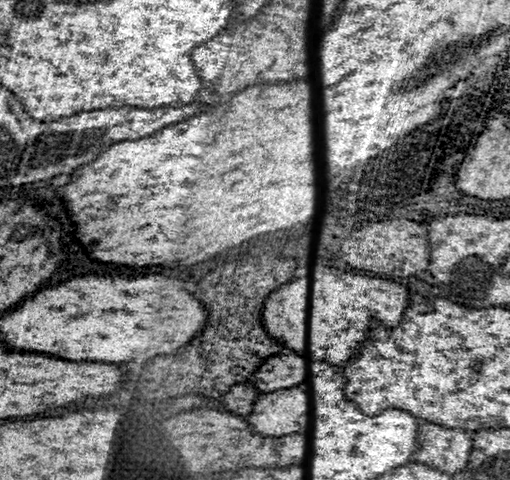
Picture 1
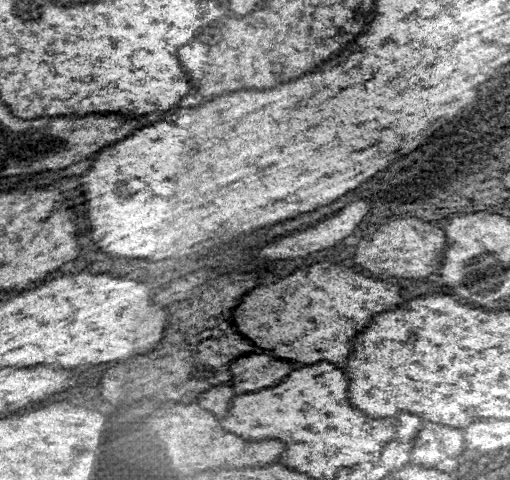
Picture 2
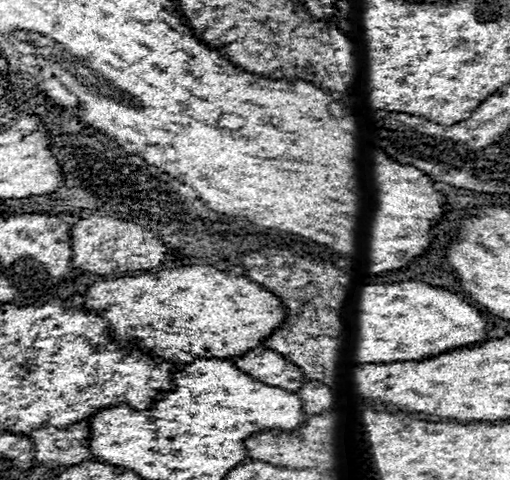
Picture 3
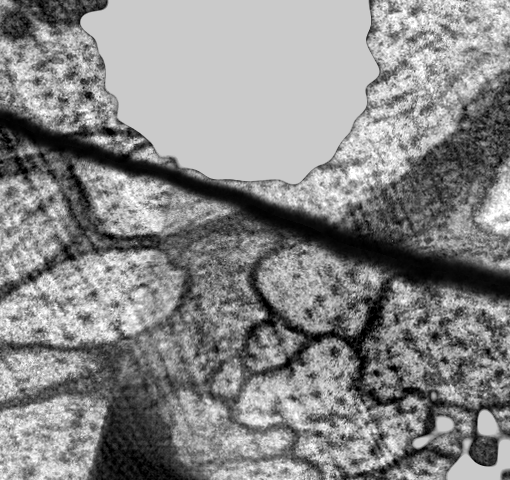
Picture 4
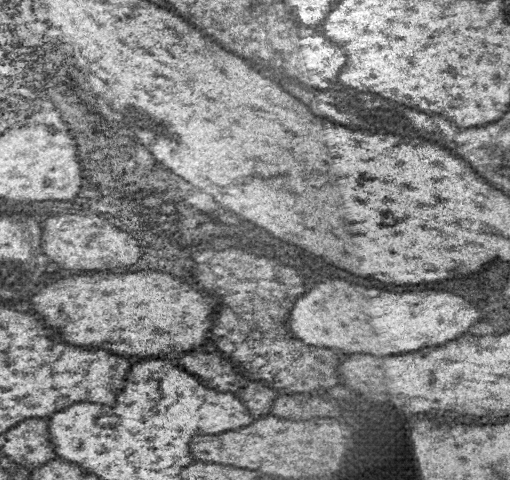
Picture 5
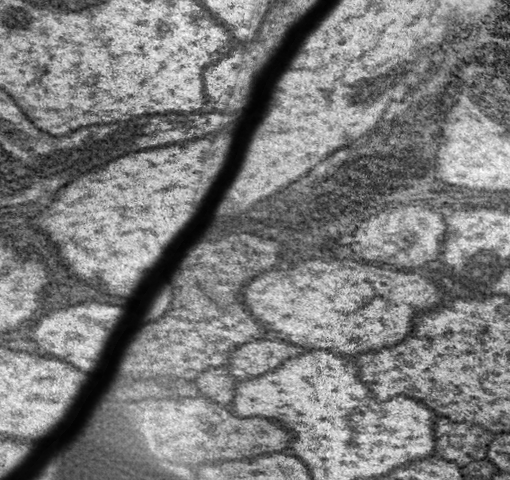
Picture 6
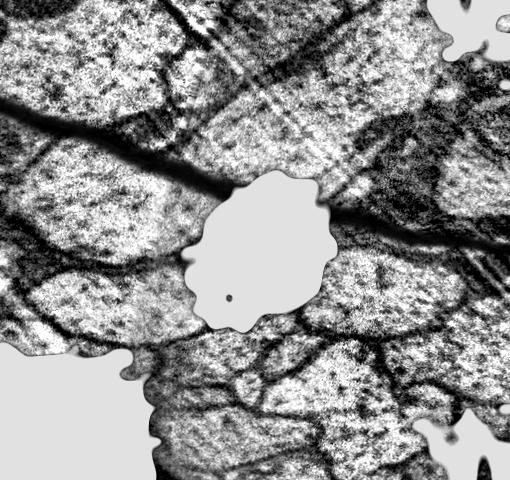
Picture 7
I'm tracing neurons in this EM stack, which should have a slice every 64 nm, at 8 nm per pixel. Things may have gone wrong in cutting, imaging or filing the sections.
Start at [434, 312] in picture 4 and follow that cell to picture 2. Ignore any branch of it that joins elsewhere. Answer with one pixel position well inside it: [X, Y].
[419, 360]

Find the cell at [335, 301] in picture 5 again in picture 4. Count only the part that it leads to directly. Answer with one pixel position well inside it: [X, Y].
[87, 300]

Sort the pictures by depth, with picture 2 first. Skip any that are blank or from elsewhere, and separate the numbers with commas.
2, 4, 1, 3, 6, 7, 5

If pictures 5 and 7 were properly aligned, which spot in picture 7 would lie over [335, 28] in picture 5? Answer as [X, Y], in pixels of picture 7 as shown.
[170, 42]

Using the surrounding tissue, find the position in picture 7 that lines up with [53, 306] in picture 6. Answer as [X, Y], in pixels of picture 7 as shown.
[38, 272]

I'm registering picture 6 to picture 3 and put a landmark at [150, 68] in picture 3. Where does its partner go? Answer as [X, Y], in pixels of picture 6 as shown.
[354, 55]

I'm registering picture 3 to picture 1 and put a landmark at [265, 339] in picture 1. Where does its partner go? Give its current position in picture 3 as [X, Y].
[289, 337]

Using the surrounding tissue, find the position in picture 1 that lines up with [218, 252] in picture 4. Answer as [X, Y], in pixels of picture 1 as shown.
[225, 287]

